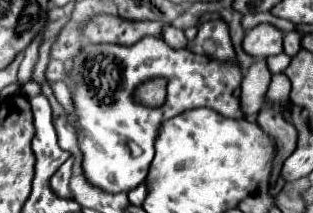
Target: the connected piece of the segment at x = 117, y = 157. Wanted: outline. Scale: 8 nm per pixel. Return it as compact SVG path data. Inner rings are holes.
M142 38L134 46L118 46L118 44L88 44L74 60L70 70L70 80L74 86L74 104L76 104L76 118L80 126L80 148L84 152L84 174L86 178L106 190L106 192L130 192L134 186L140 186L148 174L148 166L154 158L154 142L158 138L158 126L166 122L166 118L174 118L180 112L190 108L212 108L218 110L226 118L242 118L244 112L240 110L240 100L234 92L240 88L242 72L238 66L220 64L208 56L194 54L190 50L174 50L160 38ZM149 78L168 78L168 96L162 108L144 108L132 100L134 86Z

